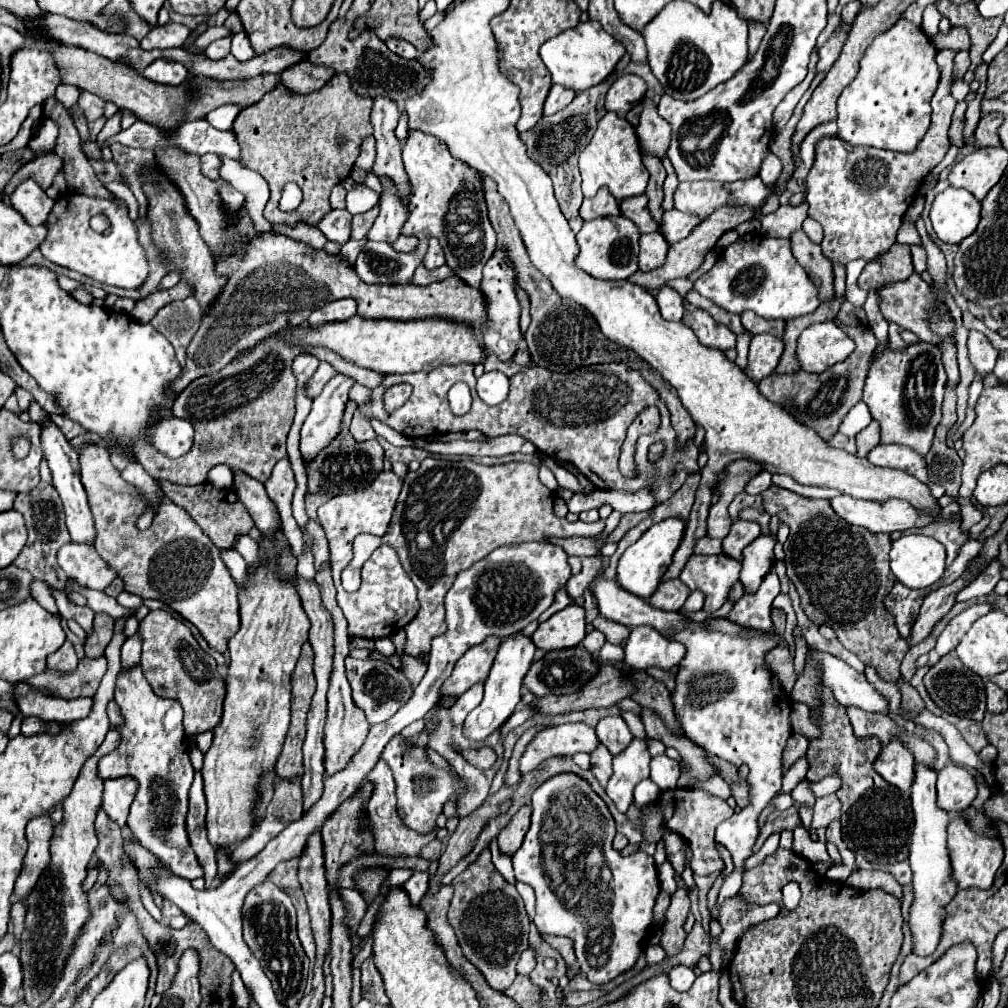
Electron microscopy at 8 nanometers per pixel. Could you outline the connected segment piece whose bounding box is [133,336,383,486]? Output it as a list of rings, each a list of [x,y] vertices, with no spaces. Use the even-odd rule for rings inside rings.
[[[271,336],[269,340],[259,342],[253,348],[245,350],[245,354],[237,356],[217,374],[207,374],[193,380],[177,396],[173,404],[173,416],[189,420],[197,432],[195,444],[189,454],[177,460],[167,460],[167,456],[159,454],[151,444],[139,440],[133,446],[135,460],[143,464],[149,476],[165,478],[173,484],[183,484],[183,486],[203,484],[207,480],[207,472],[217,464],[227,464],[231,472],[239,470],[259,482],[265,482],[271,476],[273,466],[287,456],[285,440],[295,416],[295,388],[297,388],[291,364],[299,354],[313,354],[320,361],[329,362],[337,372],[351,376],[355,382],[367,388],[375,388],[383,380],[383,374],[359,368],[357,364],[347,362],[335,352],[327,352],[327,348],[287,342],[279,336]]]

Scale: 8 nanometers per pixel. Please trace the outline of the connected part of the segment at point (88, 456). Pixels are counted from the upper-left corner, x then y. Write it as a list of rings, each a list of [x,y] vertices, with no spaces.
[[[87,444],[81,450],[79,466],[81,482],[95,516],[95,550],[109,562],[109,568],[115,568],[117,576],[123,580],[123,590],[137,594],[143,600],[155,598],[165,602],[171,610],[191,622],[213,650],[225,652],[229,638],[239,628],[239,588],[221,560],[219,548],[183,508],[167,498],[157,504],[153,524],[145,532],[137,530],[135,522],[141,512],[145,512],[145,500],[141,500],[137,488],[121,478],[121,472],[111,464],[105,446]]]

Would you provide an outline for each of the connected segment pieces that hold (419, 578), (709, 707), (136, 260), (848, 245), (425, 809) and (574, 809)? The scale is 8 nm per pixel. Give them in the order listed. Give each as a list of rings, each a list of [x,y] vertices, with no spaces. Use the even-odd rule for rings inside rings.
[[[433,456],[425,458],[415,472],[409,472],[405,476],[405,484],[397,498],[389,530],[381,538],[385,544],[395,548],[405,572],[411,576],[413,584],[419,590],[421,608],[417,616],[403,628],[407,634],[403,652],[413,658],[425,656],[431,648],[431,640],[447,632],[443,598],[451,588],[457,572],[469,568],[469,564],[481,560],[483,556],[505,544],[519,544],[531,540],[539,542],[549,536],[597,536],[603,532],[603,528],[603,520],[569,522],[567,518],[557,518],[553,514],[553,492],[539,482],[539,466],[533,462],[507,462],[497,466],[483,466],[473,460],[441,460]]]
[[[769,572],[761,586],[757,588],[757,592],[751,592],[751,594],[743,594],[731,608],[731,612],[725,616],[729,622],[733,624],[739,624],[743,628],[749,628],[749,630],[757,630],[757,632],[765,632],[769,638],[741,638],[741,636],[731,636],[731,634],[725,634],[725,632],[717,632],[717,630],[709,630],[709,626],[703,626],[703,622],[689,622],[681,632],[673,632],[669,634],[667,638],[669,640],[675,640],[675,642],[681,642],[685,644],[687,652],[685,652],[685,658],[681,660],[681,664],[677,666],[677,674],[675,674],[675,682],[677,682],[677,688],[675,692],[671,694],[671,700],[673,700],[673,706],[675,706],[675,712],[677,712],[677,720],[685,732],[685,736],[705,748],[709,754],[717,756],[717,758],[723,758],[735,766],[741,766],[741,764],[747,764],[749,766],[749,800],[751,804],[741,810],[739,814],[733,814],[729,820],[721,822],[719,828],[717,828],[717,844],[721,844],[723,848],[727,848],[731,852],[731,858],[733,858],[733,872],[727,876],[727,880],[723,882],[721,890],[719,890],[719,896],[717,896],[717,902],[715,906],[711,908],[711,916],[713,920],[719,920],[719,906],[723,900],[735,896],[741,888],[741,878],[743,878],[743,872],[745,872],[745,860],[753,854],[753,844],[759,836],[759,826],[757,826],[757,818],[761,814],[761,810],[769,804],[769,800],[781,790],[781,770],[783,770],[783,750],[785,750],[785,744],[791,736],[791,720],[789,720],[789,714],[793,710],[791,706],[791,700],[789,696],[783,692],[783,686],[781,682],[777,680],[777,676],[771,672],[769,664],[765,662],[765,656],[769,650],[773,650],[777,646],[773,634],[775,634],[775,628],[773,628],[773,622],[771,622],[771,602],[773,598],[779,594],[779,578],[775,572]]]
[[[65,194],[59,200],[55,200],[55,206],[45,222],[45,228],[49,230],[49,236],[39,246],[39,250],[49,262],[57,266],[75,270],[97,282],[127,290],[141,288],[149,276],[149,262],[143,246],[139,244],[137,226],[127,216],[125,200],[117,196],[99,198],[85,194]],[[95,214],[105,214],[111,220],[111,234],[95,234],[91,230],[89,218]]]
[[[939,50],[937,54],[941,82],[931,100],[931,126],[915,152],[901,154],[869,146],[851,146],[837,136],[823,138],[817,144],[815,164],[807,176],[807,204],[809,216],[825,230],[821,248],[829,260],[847,264],[849,260],[863,258],[869,262],[895,244],[895,234],[901,226],[903,214],[915,200],[925,176],[945,158],[951,146],[949,126],[957,100],[949,94],[949,88],[953,80],[951,70],[955,54],[955,50]]]
[[[395,736],[393,740],[389,740],[389,744],[385,746],[381,758],[389,764],[389,768],[393,770],[393,778],[395,778],[395,794],[397,794],[397,814],[401,818],[401,822],[419,832],[419,834],[429,834],[433,832],[433,828],[437,826],[437,818],[443,812],[443,806],[453,798],[455,806],[459,802],[459,798],[467,792],[467,784],[453,772],[449,770],[437,770],[433,766],[433,762],[427,756],[427,750],[421,748],[407,748],[405,738]]]
[[[559,774],[551,780],[547,780],[543,786],[539,786],[535,792],[533,792],[533,816],[531,816],[531,828],[521,844],[521,848],[515,852],[513,856],[513,868],[515,868],[515,876],[519,882],[523,884],[529,884],[533,890],[535,890],[535,896],[537,896],[537,914],[535,914],[535,926],[541,934],[553,934],[553,936],[567,936],[573,940],[575,944],[575,956],[577,956],[577,962],[579,962],[579,968],[581,972],[587,976],[589,982],[601,986],[601,984],[607,984],[609,980],[617,978],[619,974],[631,970],[637,962],[637,958],[643,954],[643,942],[647,940],[647,928],[651,926],[653,922],[653,906],[655,906],[655,900],[657,900],[657,894],[661,892],[659,888],[659,878],[657,878],[657,864],[653,860],[653,856],[649,856],[647,852],[633,852],[631,856],[621,856],[617,850],[613,850],[611,842],[615,838],[615,822],[613,822],[613,816],[609,814],[605,802],[591,790],[591,786],[575,776],[575,774]]]

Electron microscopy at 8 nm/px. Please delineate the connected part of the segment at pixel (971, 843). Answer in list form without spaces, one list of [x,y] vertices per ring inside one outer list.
[[[953,816],[949,824],[949,854],[951,854],[951,866],[953,866],[953,878],[959,882],[959,888],[991,888],[995,880],[995,872],[999,870],[1003,862],[1003,844],[995,840],[995,836],[985,836],[973,832],[971,824],[963,816]]]

